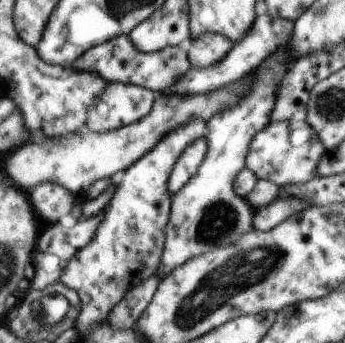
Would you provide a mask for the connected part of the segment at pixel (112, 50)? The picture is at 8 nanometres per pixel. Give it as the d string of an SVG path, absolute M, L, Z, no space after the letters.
M126 35L93 46L88 52L82 54L82 57L78 57L76 61L72 62L71 66L74 67L74 70L80 70L80 72L96 72L107 83L136 84L136 86L144 86L144 88L160 94L167 93L170 86L176 86L176 82L190 70L191 64L187 53L178 45L145 53L136 50L136 46L130 42L130 38Z

